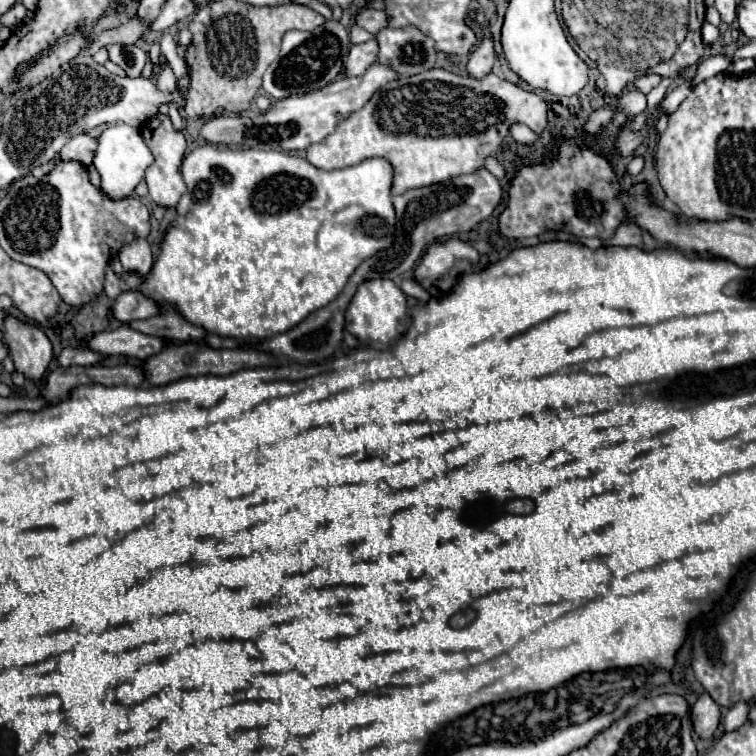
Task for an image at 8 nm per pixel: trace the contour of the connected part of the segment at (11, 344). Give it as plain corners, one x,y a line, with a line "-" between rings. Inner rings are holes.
14,316
6,318
4,342
20,374
30,380
40,380
52,362
52,344
38,326
18,322

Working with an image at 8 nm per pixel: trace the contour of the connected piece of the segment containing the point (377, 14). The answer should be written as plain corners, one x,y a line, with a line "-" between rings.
364,8
358,16
356,16
356,24
360,24
362,28
366,28
368,32
376,34
382,28
388,26
388,16
384,10
374,10
374,8

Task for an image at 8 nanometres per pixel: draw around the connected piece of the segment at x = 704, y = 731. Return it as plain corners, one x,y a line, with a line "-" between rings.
702,692
698,700
690,708
694,732
700,738
710,738
720,722
720,706
708,696
708,692

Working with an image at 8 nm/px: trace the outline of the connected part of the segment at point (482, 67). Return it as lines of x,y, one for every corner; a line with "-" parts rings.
484,34
480,38
480,44
474,48
474,52
470,54
470,60
466,62
466,70
470,76
474,78
482,78
486,74
492,72
492,64
494,64
496,52
494,52
494,38
492,34

